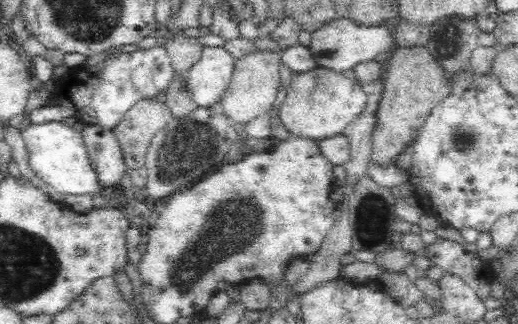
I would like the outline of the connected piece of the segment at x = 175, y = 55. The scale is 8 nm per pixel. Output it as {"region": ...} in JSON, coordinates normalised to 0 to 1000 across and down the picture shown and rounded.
{"region":[[[340,96],[334,123],[317,136],[340,228],[361,231],[390,170],[394,139],[380,117],[363,117],[351,96]]]}

